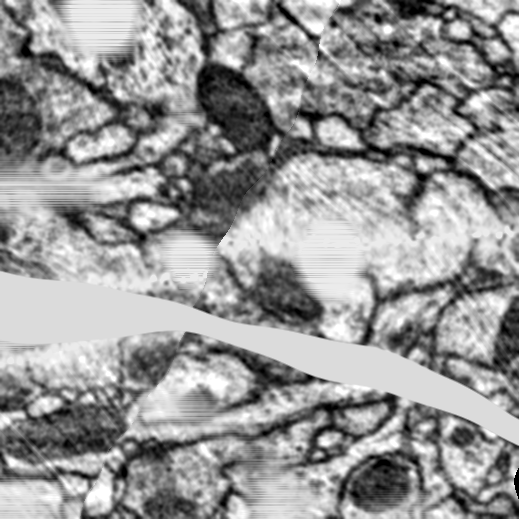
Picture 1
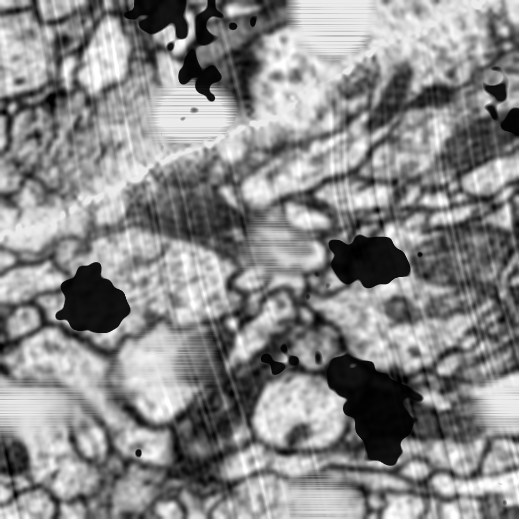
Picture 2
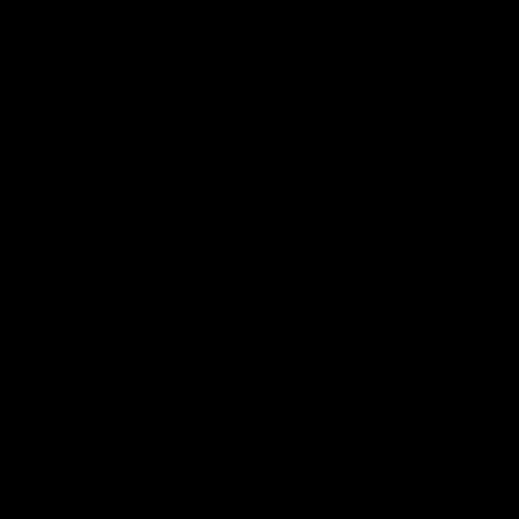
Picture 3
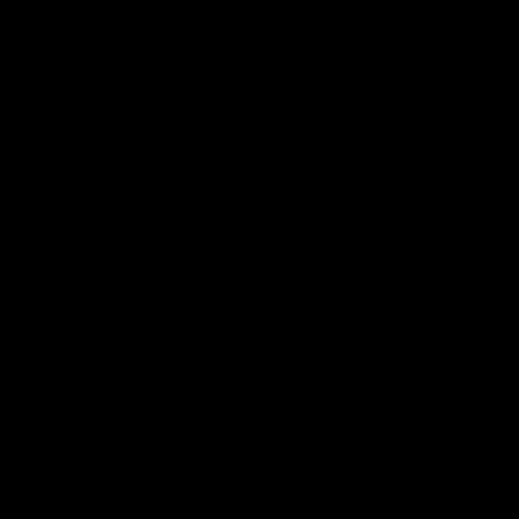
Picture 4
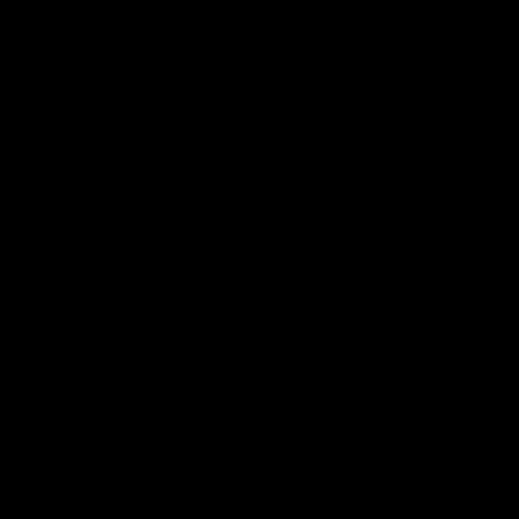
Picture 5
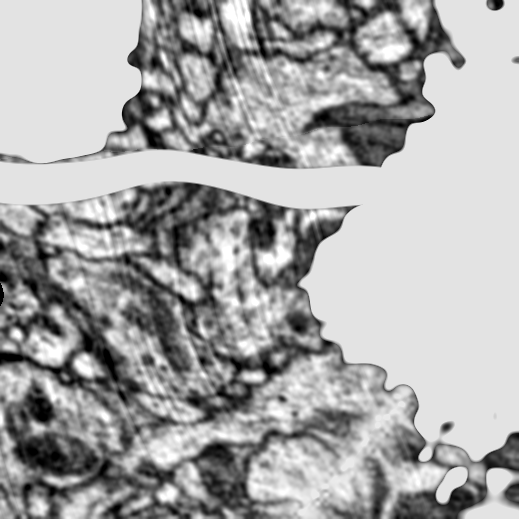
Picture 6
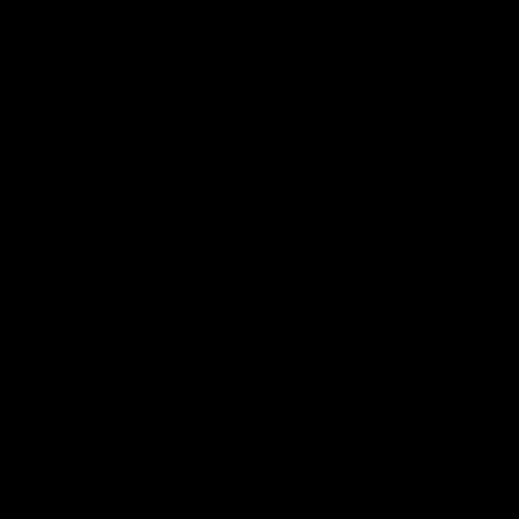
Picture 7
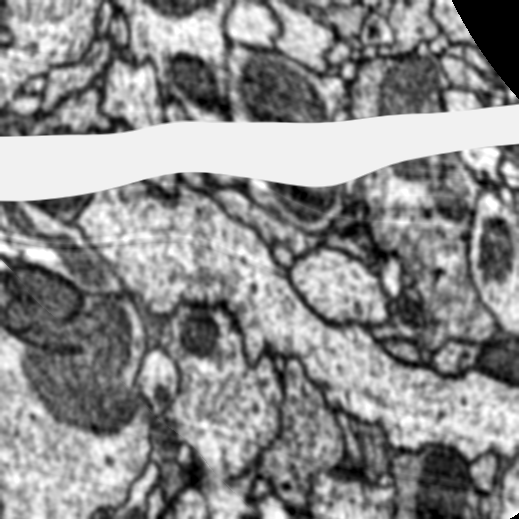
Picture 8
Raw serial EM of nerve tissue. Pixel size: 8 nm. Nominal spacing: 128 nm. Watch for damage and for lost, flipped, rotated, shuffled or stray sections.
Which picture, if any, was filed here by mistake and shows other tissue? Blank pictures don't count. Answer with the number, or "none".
none

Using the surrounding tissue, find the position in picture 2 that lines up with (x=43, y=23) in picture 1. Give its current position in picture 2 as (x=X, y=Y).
(x=444, y=80)

